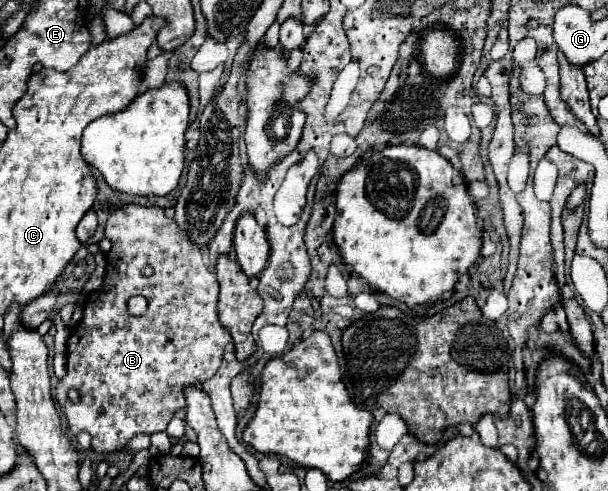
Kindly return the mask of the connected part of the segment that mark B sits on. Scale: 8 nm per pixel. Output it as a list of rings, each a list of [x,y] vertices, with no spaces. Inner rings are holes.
[[[125,204],[113,210],[105,226],[105,238],[113,242],[113,248],[105,256],[103,286],[87,296],[81,322],[69,330],[67,376],[63,376],[55,388],[69,432],[73,436],[89,432],[91,446],[99,454],[125,448],[137,434],[163,432],[173,414],[185,408],[183,388],[211,378],[221,364],[225,346],[231,342],[229,330],[219,322],[219,284],[215,272],[203,264],[199,246],[193,246],[193,242],[185,238],[185,230],[181,230],[173,218],[165,216],[163,208]],[[145,266],[153,268],[151,276],[143,276]],[[135,294],[145,296],[149,302],[143,316],[133,316],[127,310],[127,300]],[[69,388],[81,392],[79,404],[69,402]]]

